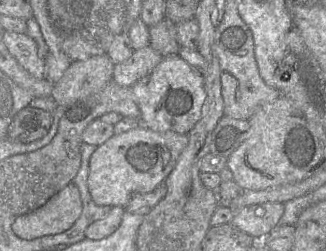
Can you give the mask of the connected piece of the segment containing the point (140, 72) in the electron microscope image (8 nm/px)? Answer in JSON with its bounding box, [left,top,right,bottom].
[112,45,163,88]

